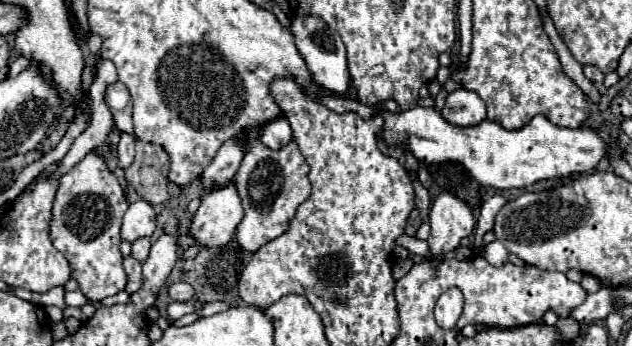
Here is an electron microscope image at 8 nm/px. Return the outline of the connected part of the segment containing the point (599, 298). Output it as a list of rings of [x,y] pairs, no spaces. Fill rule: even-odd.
[[[603,287],[597,293],[587,295],[587,299],[577,309],[573,309],[571,317],[575,321],[599,321],[599,319],[605,319],[611,311],[613,311],[611,289]]]

